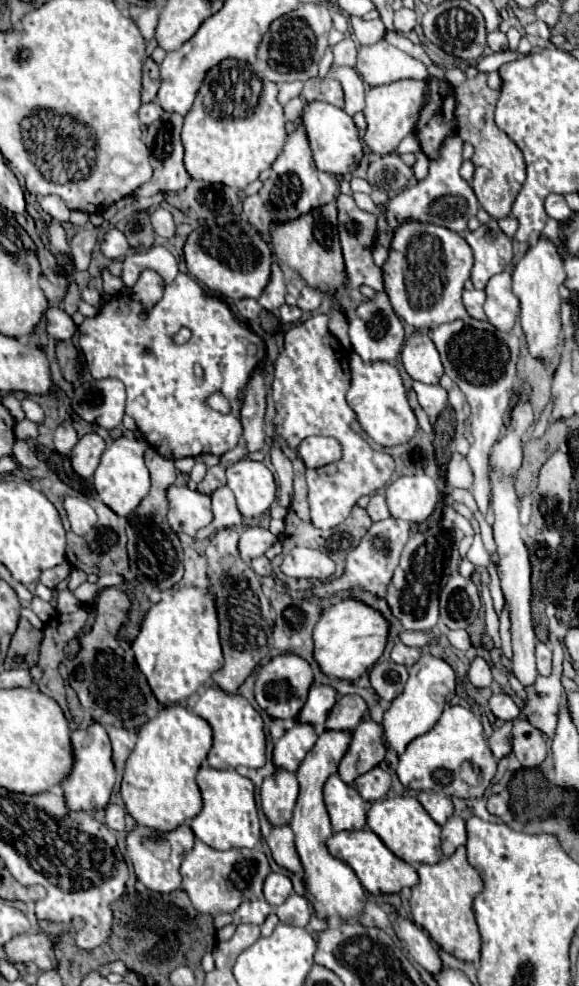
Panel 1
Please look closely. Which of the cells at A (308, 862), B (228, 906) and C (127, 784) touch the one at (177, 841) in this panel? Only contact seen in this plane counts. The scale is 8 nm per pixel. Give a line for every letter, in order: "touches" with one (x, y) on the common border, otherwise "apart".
A: apart
B: touches (182, 861)
C: touches (160, 830)

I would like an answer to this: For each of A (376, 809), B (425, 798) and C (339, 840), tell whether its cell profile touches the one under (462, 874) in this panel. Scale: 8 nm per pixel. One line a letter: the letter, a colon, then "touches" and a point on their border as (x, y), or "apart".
A: touches (430, 863)
B: apart
C: touches (418, 878)

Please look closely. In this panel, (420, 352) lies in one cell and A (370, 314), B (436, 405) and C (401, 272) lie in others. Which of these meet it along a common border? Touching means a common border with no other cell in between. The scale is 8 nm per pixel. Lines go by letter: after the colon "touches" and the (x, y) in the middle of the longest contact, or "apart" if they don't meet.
A: touches (400, 352)
B: touches (425, 382)
C: touches (420, 329)

